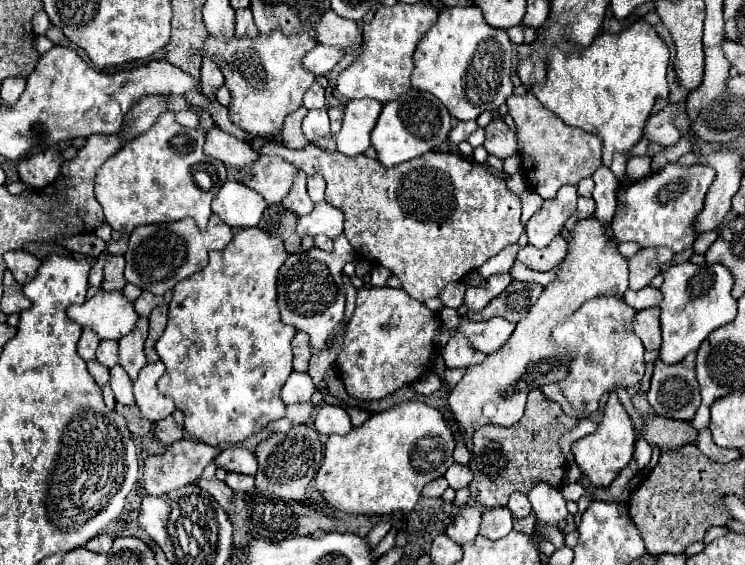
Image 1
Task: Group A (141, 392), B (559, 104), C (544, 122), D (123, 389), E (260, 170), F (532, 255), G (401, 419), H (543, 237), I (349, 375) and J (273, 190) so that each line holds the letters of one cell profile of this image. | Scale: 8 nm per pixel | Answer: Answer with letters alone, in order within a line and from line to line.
A
B
C
D
E J
F
G
H
I

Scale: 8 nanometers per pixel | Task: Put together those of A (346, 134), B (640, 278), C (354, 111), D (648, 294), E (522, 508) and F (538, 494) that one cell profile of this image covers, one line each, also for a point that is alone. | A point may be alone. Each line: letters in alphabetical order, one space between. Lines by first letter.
A C
B
D
E
F

